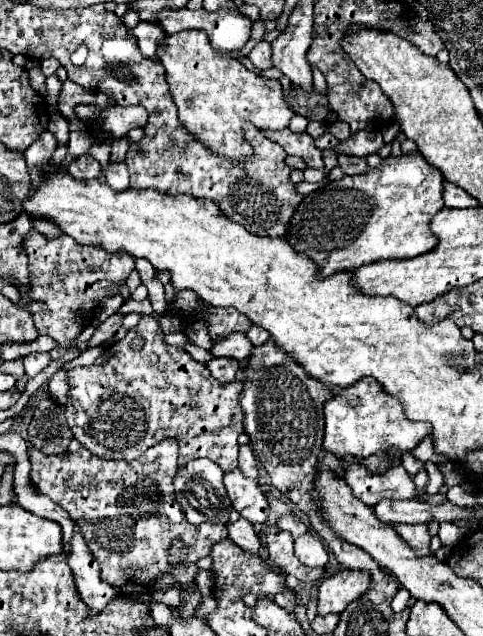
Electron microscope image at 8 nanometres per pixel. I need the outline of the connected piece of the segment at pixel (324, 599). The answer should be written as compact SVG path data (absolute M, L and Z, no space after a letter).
M344 569L334 575L330 575L322 585L318 593L318 613L342 613L352 601L356 601L360 595L366 593L370 587L370 573L358 571L358 569Z

